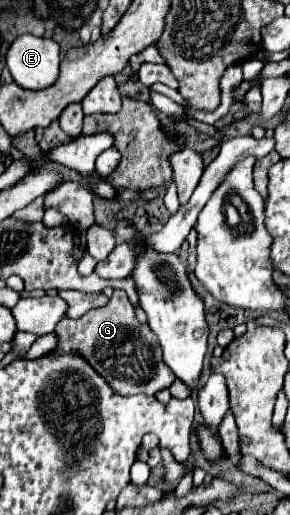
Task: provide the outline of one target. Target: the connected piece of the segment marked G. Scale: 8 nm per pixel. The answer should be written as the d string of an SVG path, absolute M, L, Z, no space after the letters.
M113 291L113 297L105 307L93 309L81 319L65 317L57 325L55 333L59 335L59 345L55 351L79 351L121 395L155 395L157 391L169 387L175 379L173 371L169 371L161 359L157 337L147 325L141 325L135 319L133 305L129 305L125 291Z

